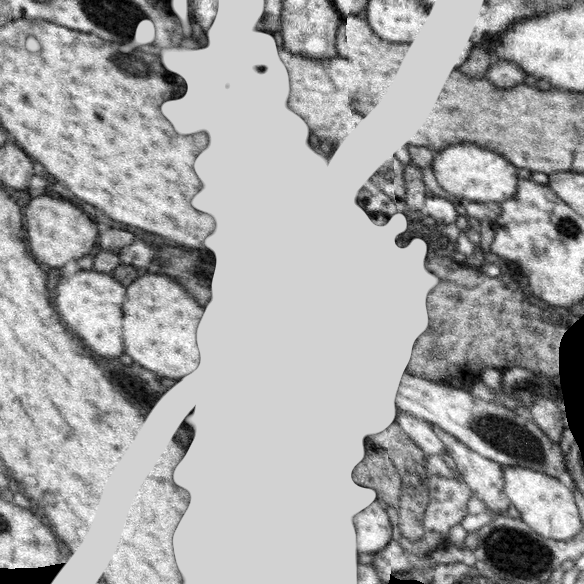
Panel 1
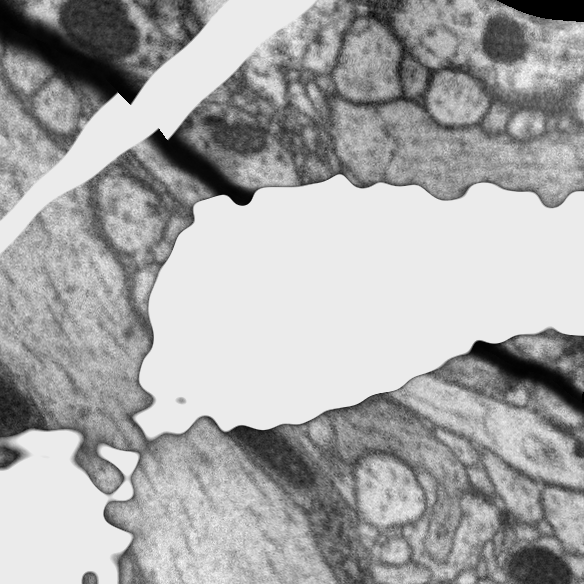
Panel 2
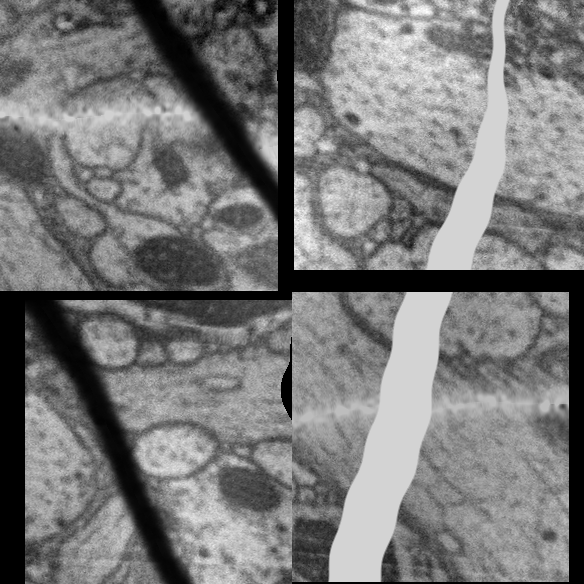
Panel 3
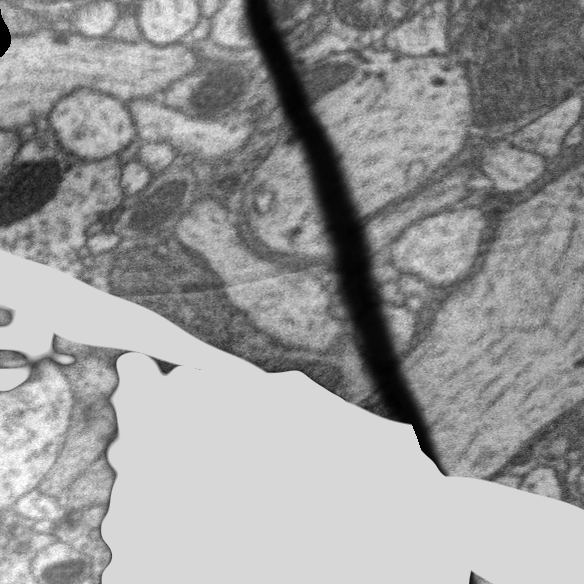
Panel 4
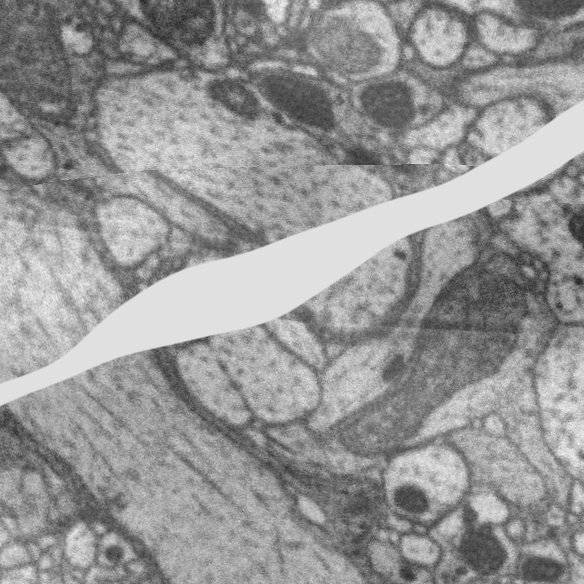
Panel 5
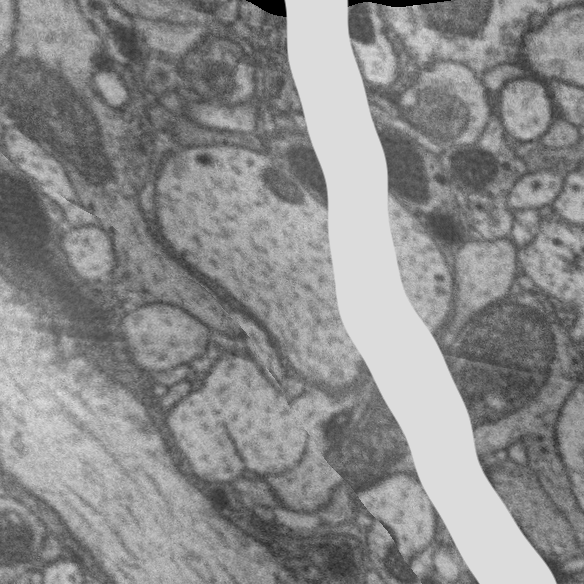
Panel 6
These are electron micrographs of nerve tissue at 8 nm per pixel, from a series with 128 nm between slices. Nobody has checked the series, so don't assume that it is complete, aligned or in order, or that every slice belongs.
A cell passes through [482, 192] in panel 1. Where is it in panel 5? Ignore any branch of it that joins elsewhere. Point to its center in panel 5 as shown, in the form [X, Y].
[509, 128]

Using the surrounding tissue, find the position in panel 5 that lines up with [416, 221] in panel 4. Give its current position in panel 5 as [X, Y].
[145, 203]

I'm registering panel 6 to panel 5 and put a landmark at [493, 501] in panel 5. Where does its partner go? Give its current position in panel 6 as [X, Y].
[452, 561]

